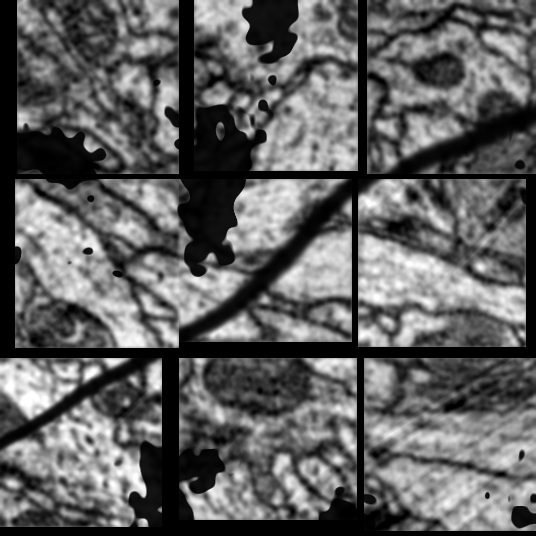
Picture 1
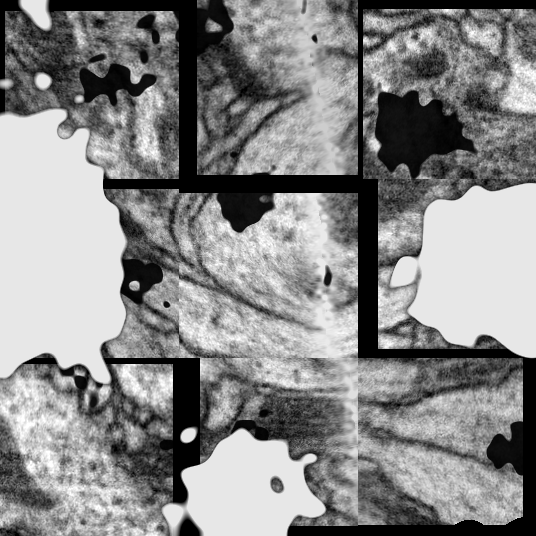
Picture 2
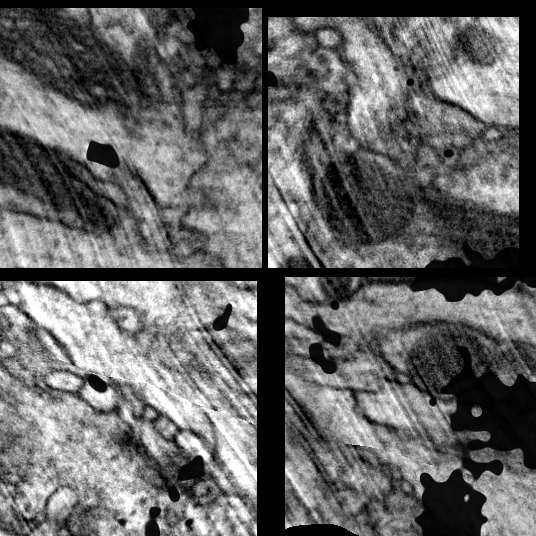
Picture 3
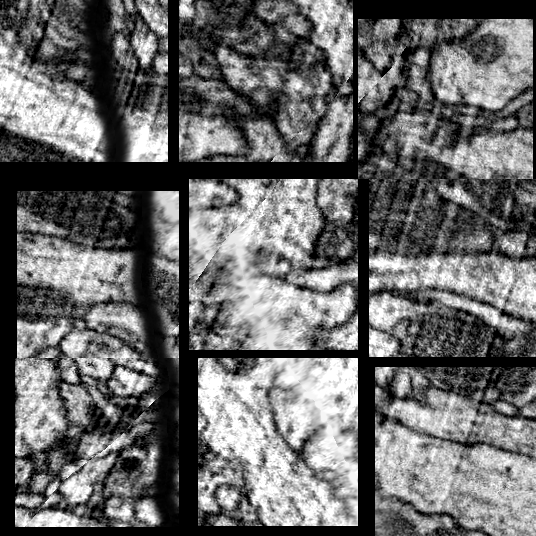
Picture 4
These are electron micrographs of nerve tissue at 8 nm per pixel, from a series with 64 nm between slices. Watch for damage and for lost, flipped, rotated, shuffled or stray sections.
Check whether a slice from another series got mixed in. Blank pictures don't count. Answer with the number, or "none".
none

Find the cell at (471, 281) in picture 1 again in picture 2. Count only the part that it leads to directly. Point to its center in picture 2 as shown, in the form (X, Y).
(209, 320)

